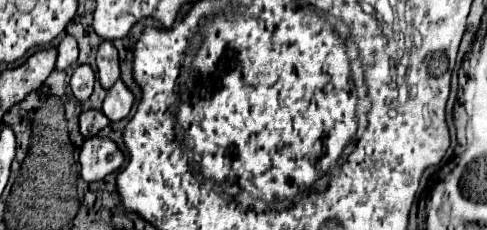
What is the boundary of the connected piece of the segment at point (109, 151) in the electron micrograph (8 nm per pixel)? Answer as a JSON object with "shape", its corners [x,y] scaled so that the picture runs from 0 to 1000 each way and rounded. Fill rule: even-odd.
{"shape":[[[189,596],[172,613],[164,648],[164,770],[172,787],[209,787],[222,752],[234,752],[255,709],[251,657],[226,604]]]}

